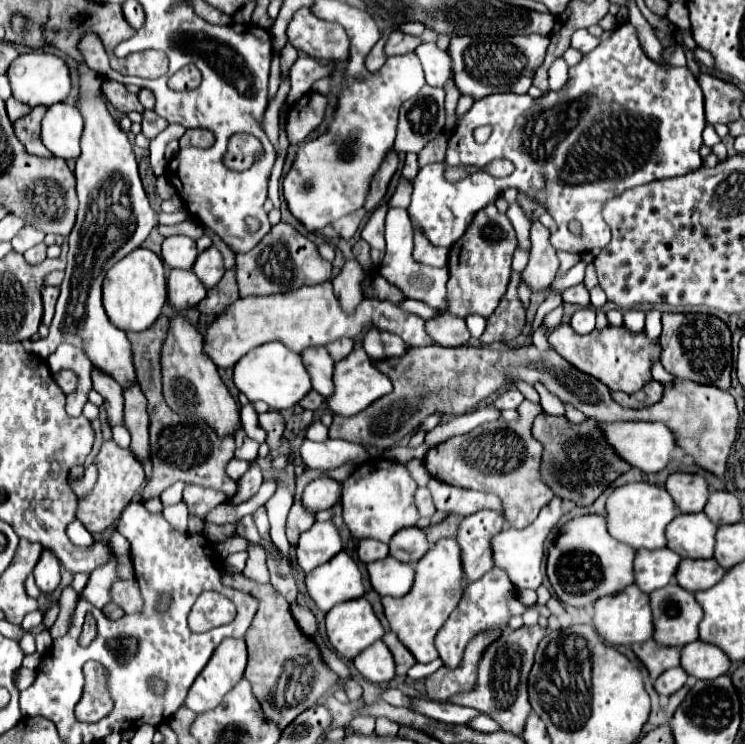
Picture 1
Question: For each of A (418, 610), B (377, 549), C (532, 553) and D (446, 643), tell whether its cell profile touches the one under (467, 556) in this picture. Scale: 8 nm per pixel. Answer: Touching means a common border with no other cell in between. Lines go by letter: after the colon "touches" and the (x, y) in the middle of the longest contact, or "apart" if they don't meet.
A: touches (461, 562)
B: apart
C: touches (491, 548)
D: touches (480, 577)

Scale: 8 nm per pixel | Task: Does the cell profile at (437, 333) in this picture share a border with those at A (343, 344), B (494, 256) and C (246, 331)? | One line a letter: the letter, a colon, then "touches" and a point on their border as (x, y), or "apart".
A: apart
B: touches (452, 314)
C: touches (426, 332)

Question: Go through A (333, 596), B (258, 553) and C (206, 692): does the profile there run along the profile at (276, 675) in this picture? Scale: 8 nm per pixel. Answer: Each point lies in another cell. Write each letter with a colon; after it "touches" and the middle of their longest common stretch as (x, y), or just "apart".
A: apart
B: touches (254, 580)
C: touches (247, 656)

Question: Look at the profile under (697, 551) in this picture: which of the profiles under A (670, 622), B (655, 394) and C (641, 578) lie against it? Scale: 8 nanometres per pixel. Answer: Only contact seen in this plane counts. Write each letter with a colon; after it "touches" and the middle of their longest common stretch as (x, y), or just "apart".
A: apart
B: apart
C: touches (674, 551)

